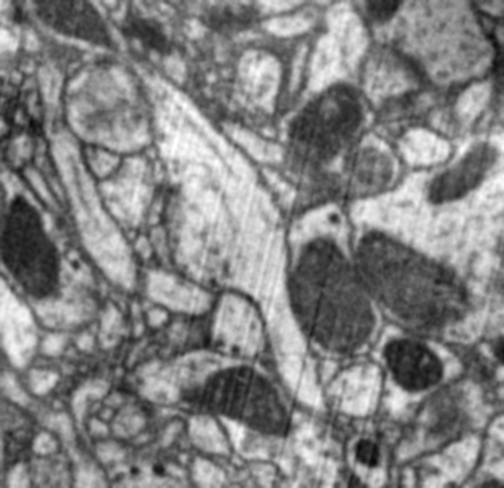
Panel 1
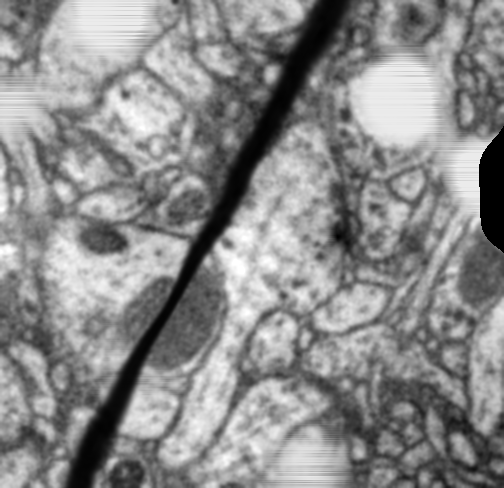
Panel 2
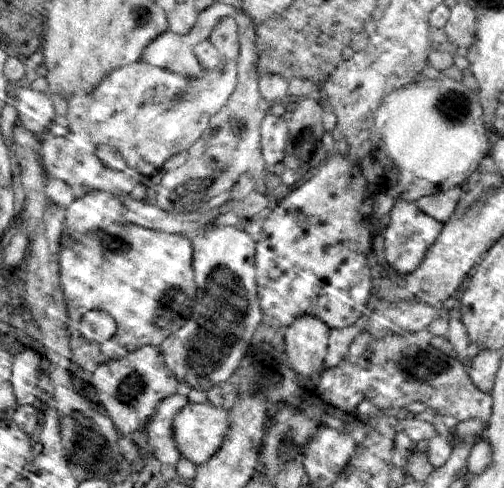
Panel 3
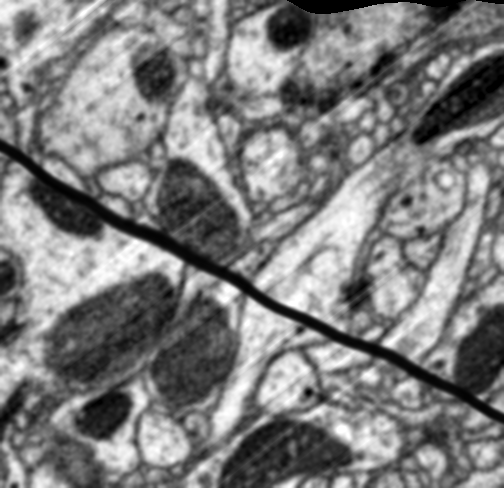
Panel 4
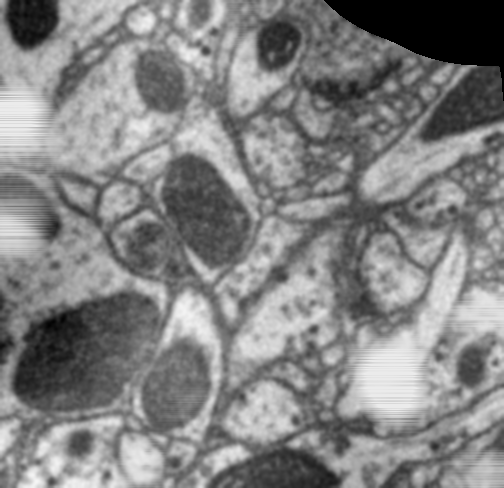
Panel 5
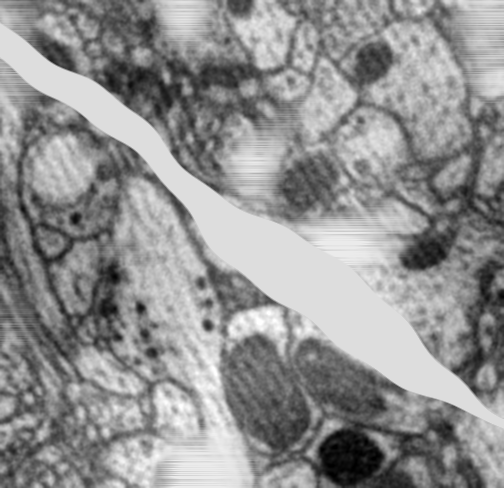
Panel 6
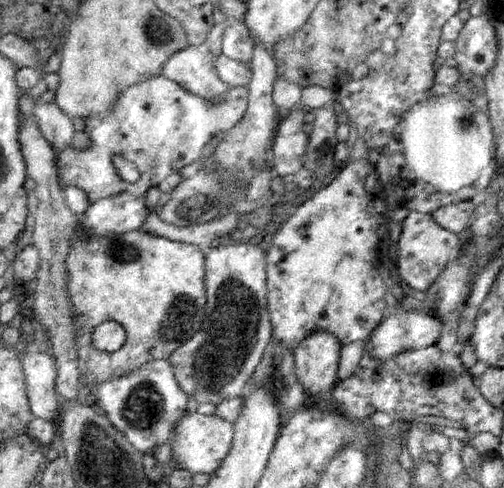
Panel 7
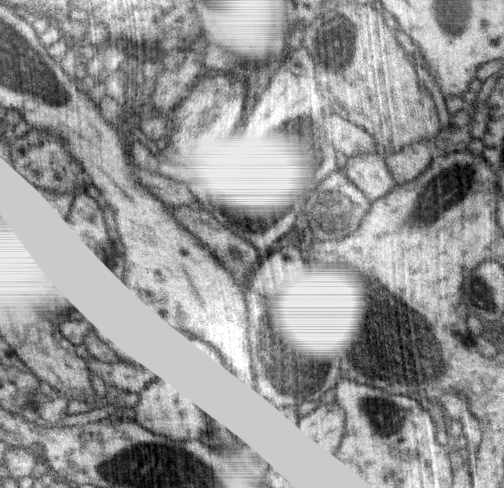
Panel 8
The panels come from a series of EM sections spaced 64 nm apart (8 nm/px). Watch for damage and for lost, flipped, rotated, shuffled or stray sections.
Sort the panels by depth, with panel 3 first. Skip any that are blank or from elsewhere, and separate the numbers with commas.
3, 7, 2, 6, 1, 4, 8, 5

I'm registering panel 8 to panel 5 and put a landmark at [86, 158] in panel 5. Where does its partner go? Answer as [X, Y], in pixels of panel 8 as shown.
[397, 134]

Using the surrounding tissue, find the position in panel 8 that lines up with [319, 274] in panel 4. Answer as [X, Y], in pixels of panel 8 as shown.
[147, 242]

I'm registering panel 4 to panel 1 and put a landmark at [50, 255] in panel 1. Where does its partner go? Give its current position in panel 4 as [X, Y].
[465, 351]

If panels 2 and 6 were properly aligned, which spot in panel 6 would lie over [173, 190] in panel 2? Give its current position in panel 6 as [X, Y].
[356, 203]

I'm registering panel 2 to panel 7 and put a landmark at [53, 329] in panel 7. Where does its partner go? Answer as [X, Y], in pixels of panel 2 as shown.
[38, 320]

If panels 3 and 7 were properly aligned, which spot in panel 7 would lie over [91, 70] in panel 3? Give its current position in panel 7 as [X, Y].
[104, 80]

